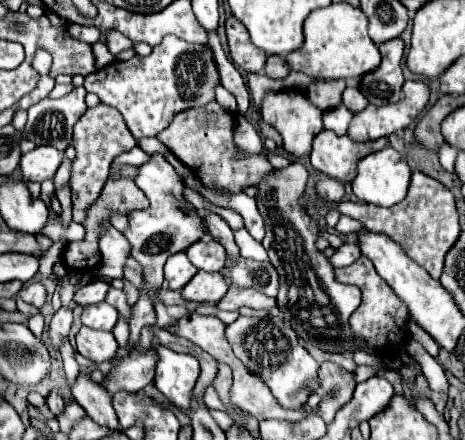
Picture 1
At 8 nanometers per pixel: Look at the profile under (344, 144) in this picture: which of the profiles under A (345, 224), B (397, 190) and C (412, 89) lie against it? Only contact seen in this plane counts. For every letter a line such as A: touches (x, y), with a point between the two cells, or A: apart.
A: apart
B: touches (364, 157)
C: touches (364, 141)

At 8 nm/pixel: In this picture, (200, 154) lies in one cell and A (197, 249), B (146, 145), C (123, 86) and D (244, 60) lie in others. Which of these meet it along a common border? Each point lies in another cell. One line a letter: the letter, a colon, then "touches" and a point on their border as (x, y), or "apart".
A: apart
B: touches (163, 143)
C: touches (184, 111)
D: apart

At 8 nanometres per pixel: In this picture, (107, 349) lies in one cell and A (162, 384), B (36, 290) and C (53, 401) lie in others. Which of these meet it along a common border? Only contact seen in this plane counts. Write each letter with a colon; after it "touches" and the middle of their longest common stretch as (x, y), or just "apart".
A: apart
B: apart
C: apart

